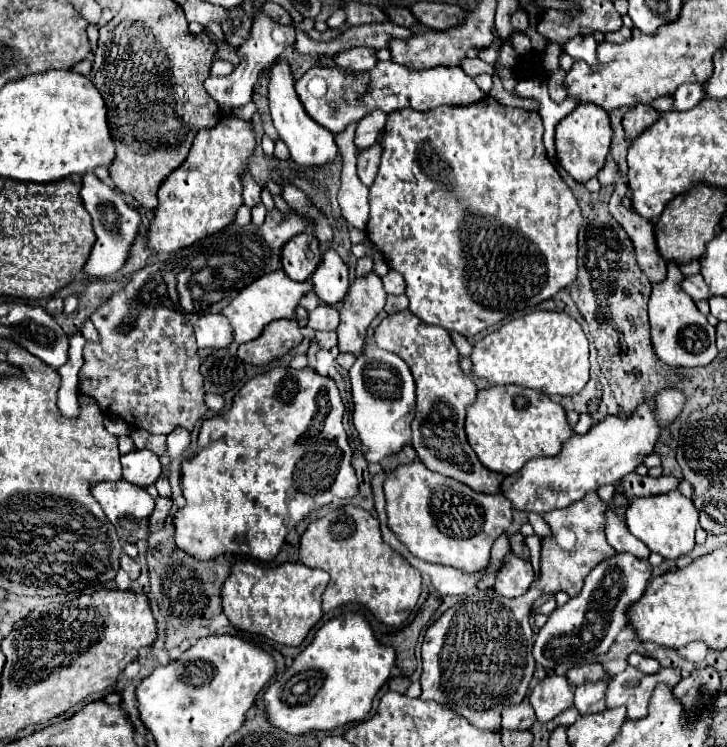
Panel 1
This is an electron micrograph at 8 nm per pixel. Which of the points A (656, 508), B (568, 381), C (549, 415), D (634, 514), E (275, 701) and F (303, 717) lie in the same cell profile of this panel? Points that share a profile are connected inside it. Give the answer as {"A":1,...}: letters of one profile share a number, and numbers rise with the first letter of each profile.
{"A":1,"B":2,"C":3,"D":1,"E":4,"F":4}

